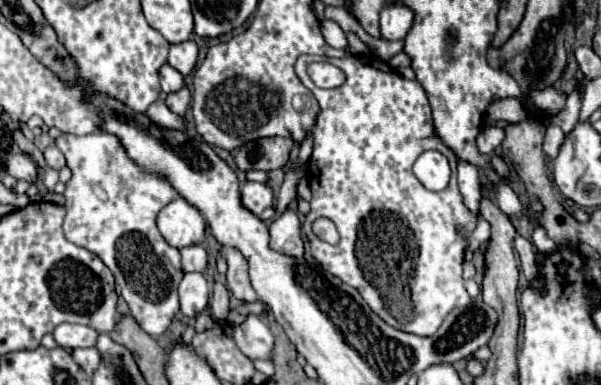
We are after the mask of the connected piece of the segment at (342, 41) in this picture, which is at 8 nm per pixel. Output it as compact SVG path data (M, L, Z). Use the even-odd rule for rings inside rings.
M334 21L322 23L322 35L324 35L326 43L332 47L346 47L346 33L342 31L342 27L338 23L334 23Z

